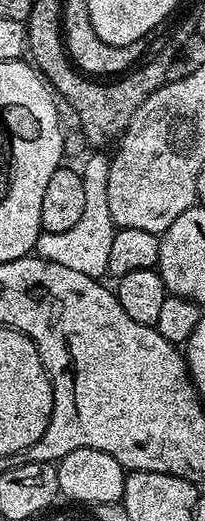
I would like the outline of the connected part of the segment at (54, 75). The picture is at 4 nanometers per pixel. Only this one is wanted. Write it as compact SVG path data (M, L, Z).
M27 20L24 25L27 29L27 55L32 66L37 68L41 78L60 98L71 101L71 109L79 113L85 142L90 148L105 149L101 147L120 140L131 117L135 117L135 113L145 104L147 97L151 97L151 93L158 91L169 79L169 66L174 57L172 50L163 52L158 59L153 59L150 63L142 62L112 81L102 81L73 66L73 60L65 50L63 23L32 23Z

